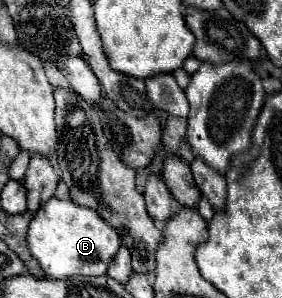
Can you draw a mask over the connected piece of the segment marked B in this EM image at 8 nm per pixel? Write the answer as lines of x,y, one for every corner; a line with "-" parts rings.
52,199
38,209
28,229
28,249
48,275
48,279
64,279
72,275
104,275
106,263
120,249
120,237
96,211
76,205
70,199

